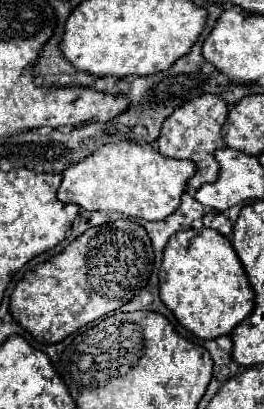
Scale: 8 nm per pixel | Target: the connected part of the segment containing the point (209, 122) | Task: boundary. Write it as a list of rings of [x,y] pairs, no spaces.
[[[200,96],[194,98],[190,102],[186,102],[182,108],[176,108],[168,118],[166,124],[162,124],[162,132],[158,138],[158,146],[160,146],[160,154],[170,156],[170,158],[188,158],[196,164],[196,174],[188,180],[188,186],[192,188],[200,188],[204,184],[212,184],[218,178],[218,162],[214,160],[214,150],[224,148],[224,140],[222,140],[222,124],[228,116],[228,108],[226,102],[222,100],[222,96]]]

